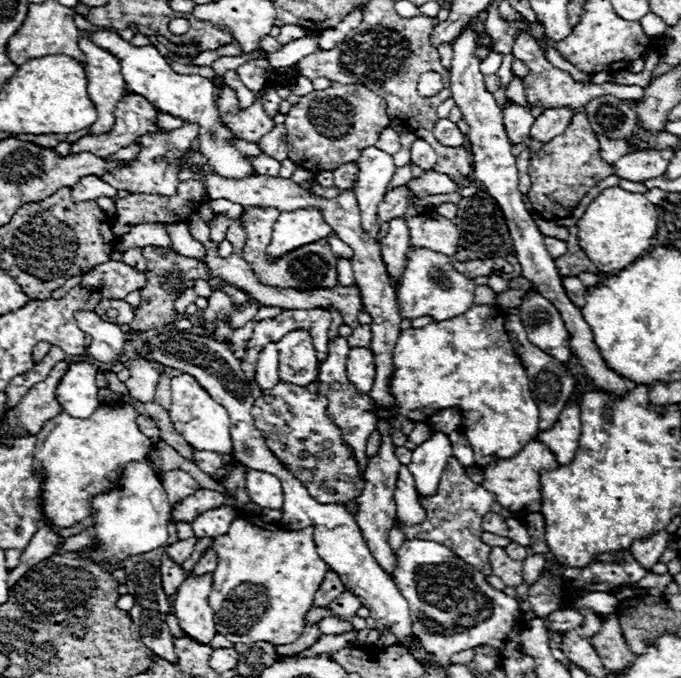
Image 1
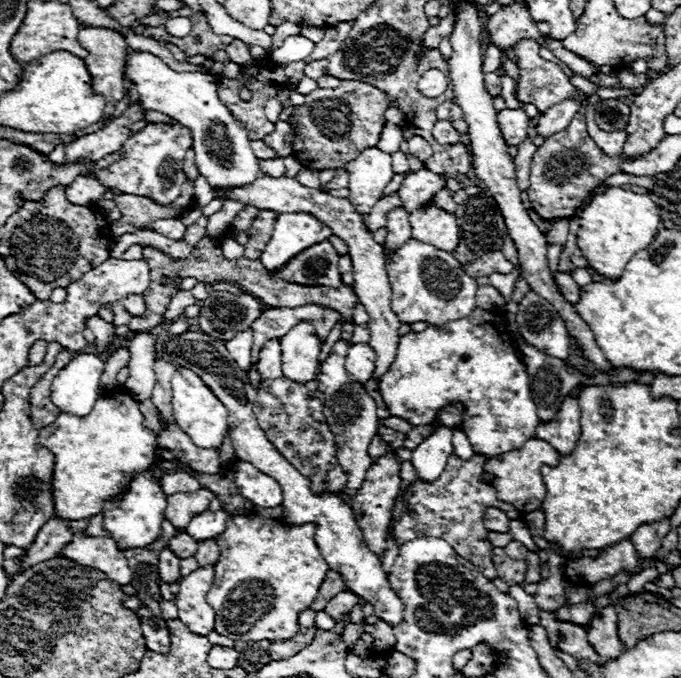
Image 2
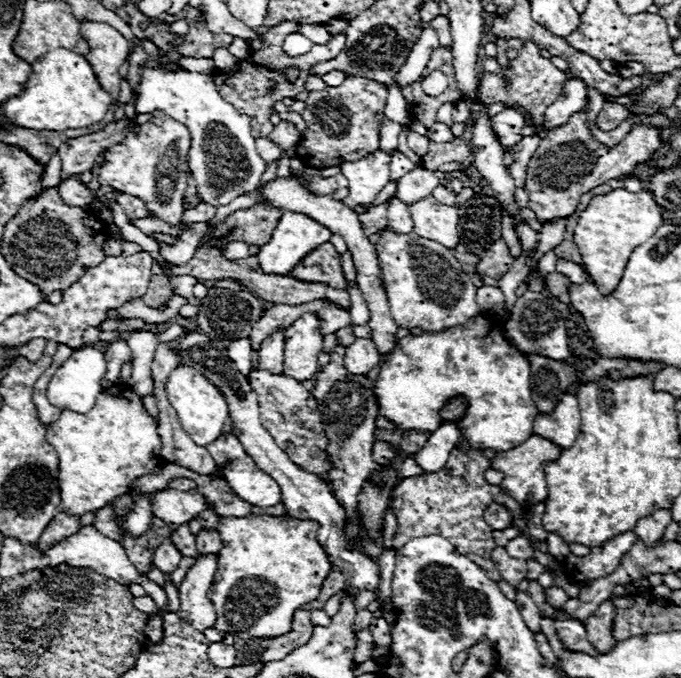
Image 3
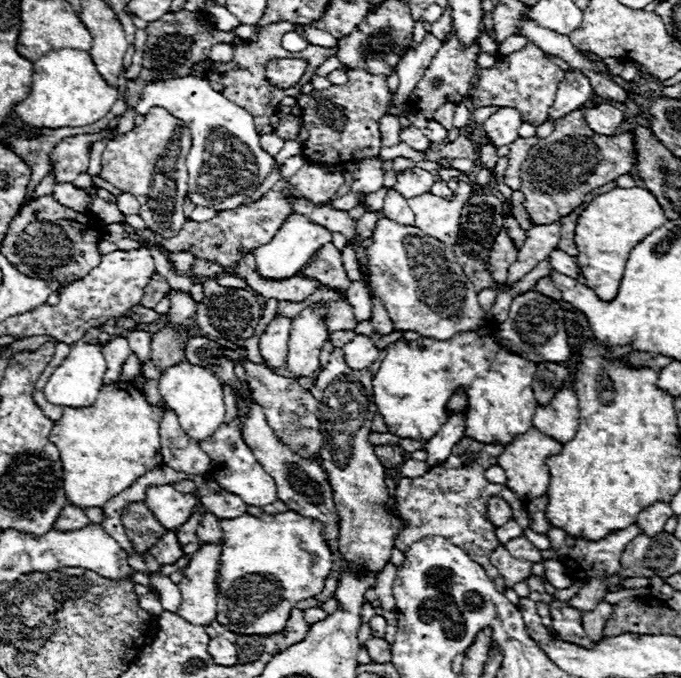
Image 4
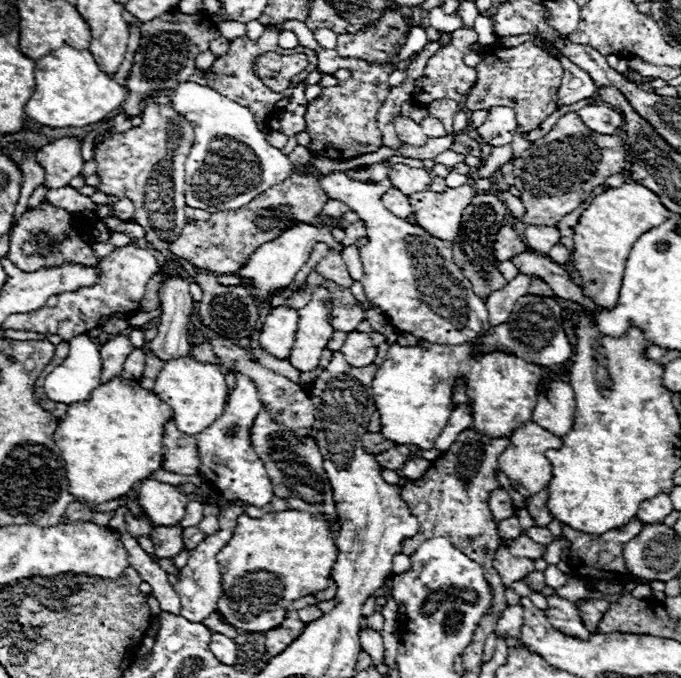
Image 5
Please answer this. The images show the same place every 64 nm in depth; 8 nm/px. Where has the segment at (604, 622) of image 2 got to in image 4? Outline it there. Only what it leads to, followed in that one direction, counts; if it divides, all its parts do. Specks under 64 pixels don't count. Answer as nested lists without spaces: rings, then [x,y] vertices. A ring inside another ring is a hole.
[[[600,602],[592,612],[586,612],[582,616],[582,624],[584,624],[584,630],[588,632],[590,640],[600,642],[604,638],[604,626],[606,626],[610,614],[612,614],[612,604]]]

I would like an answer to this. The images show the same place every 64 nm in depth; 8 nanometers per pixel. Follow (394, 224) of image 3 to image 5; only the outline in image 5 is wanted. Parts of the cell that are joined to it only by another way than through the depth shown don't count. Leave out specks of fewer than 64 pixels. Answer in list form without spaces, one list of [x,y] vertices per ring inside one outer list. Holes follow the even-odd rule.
[[[398,188],[388,190],[388,192],[382,196],[382,202],[384,202],[384,206],[386,206],[394,216],[398,216],[398,218],[402,218],[402,220],[408,220],[408,216],[412,214],[408,196],[404,196]]]

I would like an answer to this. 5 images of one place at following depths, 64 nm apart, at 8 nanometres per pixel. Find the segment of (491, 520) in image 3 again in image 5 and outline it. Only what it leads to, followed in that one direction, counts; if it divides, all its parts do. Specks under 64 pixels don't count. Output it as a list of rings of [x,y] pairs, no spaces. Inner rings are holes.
[[[500,488],[500,490],[492,492],[492,496],[490,496],[488,504],[490,504],[490,512],[492,512],[492,516],[494,516],[498,522],[500,522],[500,520],[506,520],[508,516],[512,516],[512,514],[514,514],[512,498],[508,496],[508,492],[506,492],[504,488]]]

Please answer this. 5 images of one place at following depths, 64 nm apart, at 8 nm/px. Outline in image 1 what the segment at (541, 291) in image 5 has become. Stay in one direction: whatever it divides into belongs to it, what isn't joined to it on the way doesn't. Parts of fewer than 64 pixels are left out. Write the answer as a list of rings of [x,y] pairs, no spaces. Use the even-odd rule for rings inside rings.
[[[564,278],[564,288],[566,288],[566,292],[568,292],[568,296],[570,296],[570,300],[578,306],[578,308],[582,308],[586,302],[584,302],[584,296],[586,296],[586,286],[578,280],[578,278]]]

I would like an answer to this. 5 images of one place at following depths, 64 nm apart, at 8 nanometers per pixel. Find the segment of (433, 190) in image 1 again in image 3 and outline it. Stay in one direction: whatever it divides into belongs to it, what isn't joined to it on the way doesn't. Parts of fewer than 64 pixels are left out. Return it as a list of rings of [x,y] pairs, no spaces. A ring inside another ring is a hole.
[[[420,166],[420,168],[414,168],[412,172],[404,174],[402,178],[398,178],[396,196],[400,196],[400,200],[410,206],[412,202],[418,202],[418,200],[430,196],[438,184],[440,184],[440,180],[434,176],[434,172]]]

